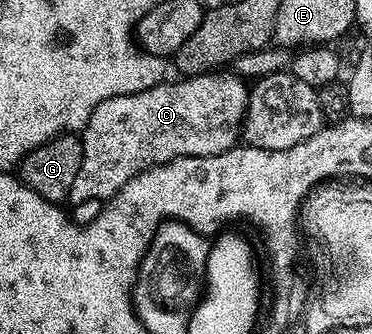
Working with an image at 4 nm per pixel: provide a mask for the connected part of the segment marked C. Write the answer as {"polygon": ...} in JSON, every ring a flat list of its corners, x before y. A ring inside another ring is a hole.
{"polygon":[[219,70,207,75,181,77,176,80,178,83,166,81,151,89,143,89,143,93,111,97,95,105,87,125,79,135,83,145,83,165,79,165,79,177,75,177,75,185,71,185,68,202,89,203,92,199,107,201,123,185,127,185,131,177,147,169,183,157,222,155,224,151,238,146,243,135,243,120,251,103,251,91,245,88,246,80,240,74,225,74,229,73]]}

